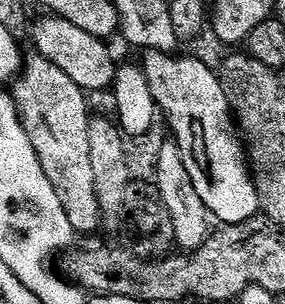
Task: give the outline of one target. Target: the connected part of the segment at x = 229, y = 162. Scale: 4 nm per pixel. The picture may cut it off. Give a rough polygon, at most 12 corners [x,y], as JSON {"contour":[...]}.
{"contour":[[143,53],[157,109],[221,225],[260,212],[219,75]]}

